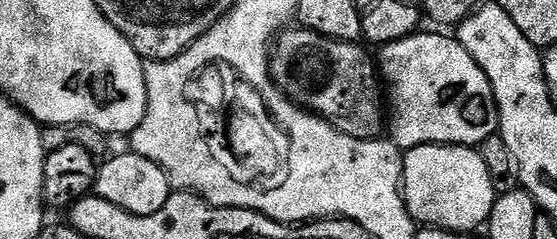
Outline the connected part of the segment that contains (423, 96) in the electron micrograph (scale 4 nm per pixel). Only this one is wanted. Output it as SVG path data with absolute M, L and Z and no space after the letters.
M419 31L411 37L400 39L396 43L388 43L381 46L377 54L376 65L380 70L381 80L384 82L385 92L388 94L388 137L398 146L399 150L414 149L417 145L469 145L471 147L481 146L482 142L498 133L498 111L499 102L494 99L494 86L488 83L486 70L481 69L476 59L472 59L469 48L463 45L461 40L445 37L442 33L425 33Z

